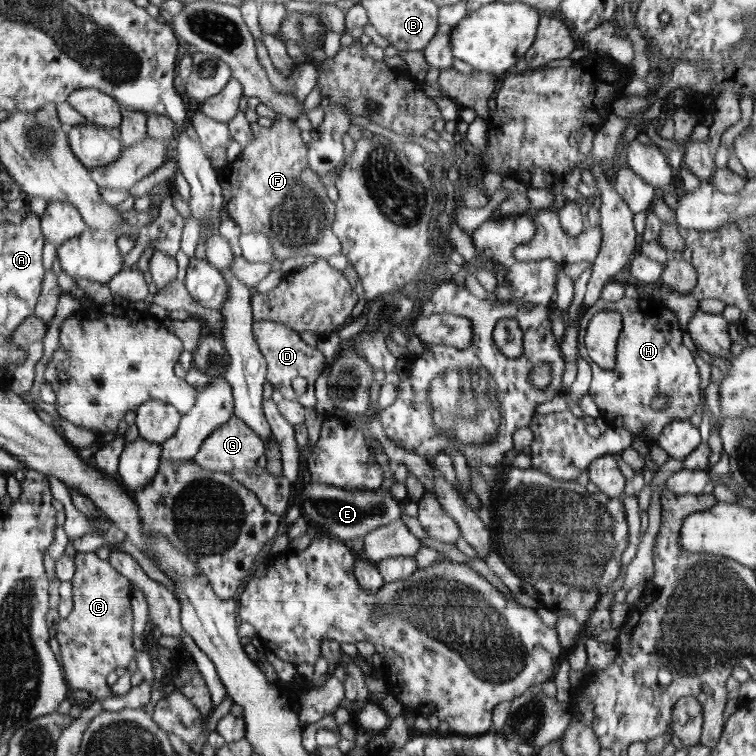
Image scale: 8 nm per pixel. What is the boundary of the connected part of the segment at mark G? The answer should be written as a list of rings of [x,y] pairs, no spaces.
[[[232,415],[222,426],[219,426],[207,440],[200,446],[199,452],[194,456],[196,465],[203,468],[212,468],[222,473],[231,471],[251,472],[256,471],[256,460],[264,454],[264,440],[255,430],[240,417]]]

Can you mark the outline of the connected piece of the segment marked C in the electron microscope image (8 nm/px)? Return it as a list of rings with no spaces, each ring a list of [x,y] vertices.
[[[78,552],[75,556],[75,572],[72,578],[73,609],[66,619],[60,619],[56,639],[59,642],[61,663],[67,679],[74,691],[88,691],[93,698],[106,699],[116,697],[106,683],[106,676],[112,670],[126,670],[130,660],[134,658],[134,642],[132,642],[132,608],[130,608],[131,581],[107,560],[102,560],[95,552]]]

